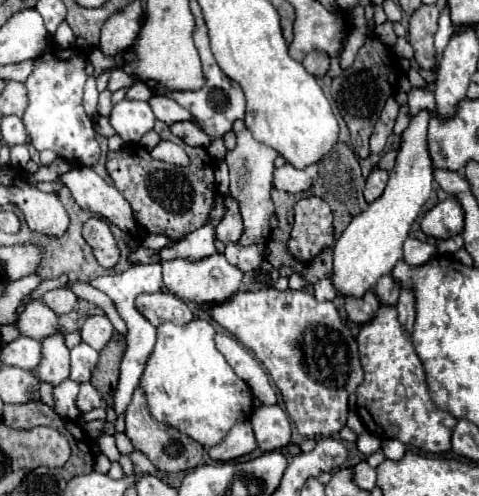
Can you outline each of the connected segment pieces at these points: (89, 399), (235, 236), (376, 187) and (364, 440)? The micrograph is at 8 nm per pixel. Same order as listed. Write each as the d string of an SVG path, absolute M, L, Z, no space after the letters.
M90 381L82 383L80 393L78 393L78 409L80 409L80 413L96 409L96 407L102 407L102 395L98 393L98 389Z
M230 195L224 197L224 205L228 209L226 217L222 219L222 223L216 227L216 237L224 243L230 243L230 241L238 241L242 237L242 213L240 213L240 207L238 207L238 201L236 199L230 199Z
M374 169L366 181L366 189L364 189L364 199L366 203L372 203L374 199L378 199L382 195L382 191L386 189L388 183L388 173L382 169Z
M364 433L364 435L360 435L360 439L358 439L358 449L360 449L364 455L370 455L370 453L374 453L378 447L380 447L380 443L378 443L378 437L372 437L370 433Z

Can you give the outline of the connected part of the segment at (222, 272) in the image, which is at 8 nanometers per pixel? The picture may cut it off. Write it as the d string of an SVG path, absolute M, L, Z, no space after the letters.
M214 253L200 261L188 261L182 257L162 261L162 275L164 275L164 285L170 293L178 295L180 299L194 301L202 307L206 307L210 303L220 303L220 301L228 299L230 295L234 295L244 277L244 273L238 271L238 267L230 265L222 253Z

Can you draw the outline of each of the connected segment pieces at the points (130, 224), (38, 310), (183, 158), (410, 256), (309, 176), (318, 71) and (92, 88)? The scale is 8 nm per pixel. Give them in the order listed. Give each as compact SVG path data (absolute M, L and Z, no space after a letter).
M74 167L60 177L82 209L100 213L124 233L138 235L138 225L130 203L90 167Z
M30 295L24 297L24 309L18 315L18 331L20 335L32 337L32 339L44 339L58 329L58 317L56 313L46 307L42 301L32 299Z
M160 141L152 151L150 155L158 161L166 161L166 163L174 163L174 165L180 165L180 167L186 167L186 163L190 163L190 157L186 155L186 151L172 143L172 141Z
M406 239L402 259L406 259L406 263L410 267L420 267L422 263L428 263L436 253L438 253L438 249L430 243L422 243L418 239Z
M286 163L284 167L274 171L274 187L280 191L298 193L298 191L310 189L316 177L318 177L318 165L296 169L296 167L290 167L290 163Z
M312 51L304 57L302 65L306 67L306 71L310 71L312 75L320 77L320 75L326 75L328 73L328 67L330 67L330 57L326 53L320 53L320 51Z
M88 63L86 67L88 71L88 81L86 81L86 89L84 89L84 109L90 117L96 117L96 103L98 103L98 91L96 91L96 79L92 77L92 65Z

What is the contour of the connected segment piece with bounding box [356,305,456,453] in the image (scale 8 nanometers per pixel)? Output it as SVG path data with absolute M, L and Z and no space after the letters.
M380 305L378 313L372 321L364 323L358 333L358 347L360 347L360 361L364 367L364 381L358 387L358 415L366 429L380 439L400 439L406 445L412 445L422 451L430 453L446 453L450 451L450 435L456 425L456 417L448 411L442 411L434 405L428 385L426 385L426 371L422 367L420 357L414 351L410 333L398 321L398 311L394 305Z

